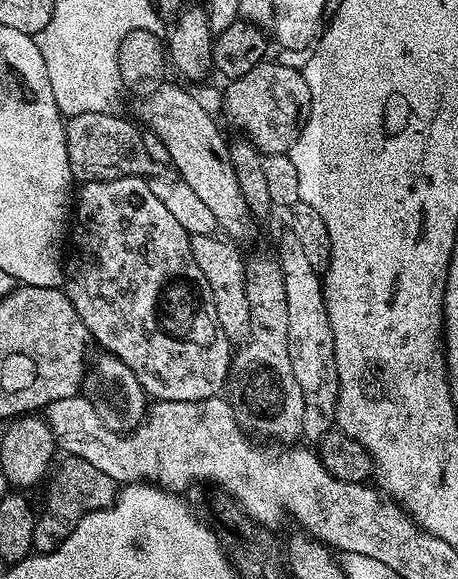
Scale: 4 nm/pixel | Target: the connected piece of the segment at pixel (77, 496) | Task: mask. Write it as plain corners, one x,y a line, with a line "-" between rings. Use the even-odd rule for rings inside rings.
72,457
62,458
52,476
53,484
49,487
49,496
45,499
45,512
42,510
37,517
35,525
35,537
33,538
33,551
44,553
53,551
77,526
77,522
84,515
90,515
92,511
102,511
104,507
112,507
113,500
119,494
118,480
107,477
91,461
83,461

